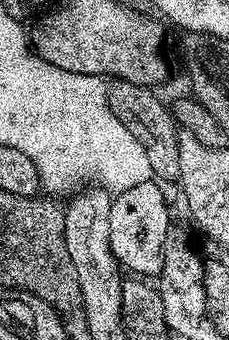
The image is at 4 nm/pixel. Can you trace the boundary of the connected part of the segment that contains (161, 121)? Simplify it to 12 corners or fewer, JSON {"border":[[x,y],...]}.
{"border":[[113,79],[112,113],[127,122],[157,181],[175,181],[178,126],[146,84]]}

